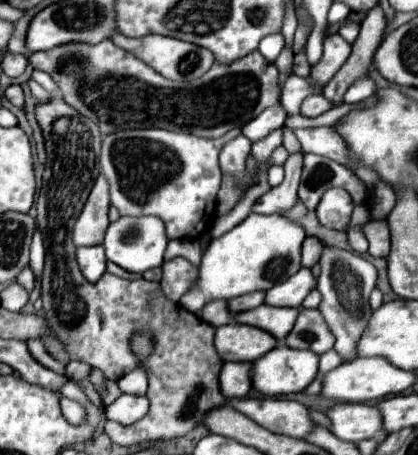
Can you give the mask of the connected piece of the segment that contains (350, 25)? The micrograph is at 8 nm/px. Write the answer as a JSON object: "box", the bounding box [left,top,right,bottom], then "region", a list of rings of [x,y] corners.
{"box":[339,20,359,44],"region":[[[345,20],[345,22],[341,24],[341,28],[339,28],[339,34],[341,34],[349,44],[353,44],[355,38],[357,38],[357,34],[359,34],[359,24],[353,22],[353,20]]]}

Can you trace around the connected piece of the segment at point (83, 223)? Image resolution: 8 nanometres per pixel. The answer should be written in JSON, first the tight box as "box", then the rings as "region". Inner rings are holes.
{"box":[73,176,109,248],"region":[[[99,176],[83,212],[79,214],[75,226],[73,226],[73,244],[77,248],[81,246],[99,246],[103,242],[105,230],[109,226],[109,184],[105,176]]]}

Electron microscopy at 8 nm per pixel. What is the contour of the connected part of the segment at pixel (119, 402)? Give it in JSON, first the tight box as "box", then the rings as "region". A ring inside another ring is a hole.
{"box":[105,394,149,426],"region":[[[121,394],[107,410],[105,410],[105,418],[107,420],[115,420],[123,426],[131,426],[135,422],[139,422],[149,410],[149,400],[147,396],[129,396],[129,394]]]}

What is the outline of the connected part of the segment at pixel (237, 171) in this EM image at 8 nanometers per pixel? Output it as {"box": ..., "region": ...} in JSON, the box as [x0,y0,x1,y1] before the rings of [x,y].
{"box":[219,134,251,184],"region":[[[239,134],[231,142],[227,142],[225,148],[221,150],[221,156],[219,156],[221,170],[233,174],[241,184],[249,184],[251,180],[249,180],[249,174],[245,170],[245,158],[249,156],[249,152],[251,152],[249,138]]]}

